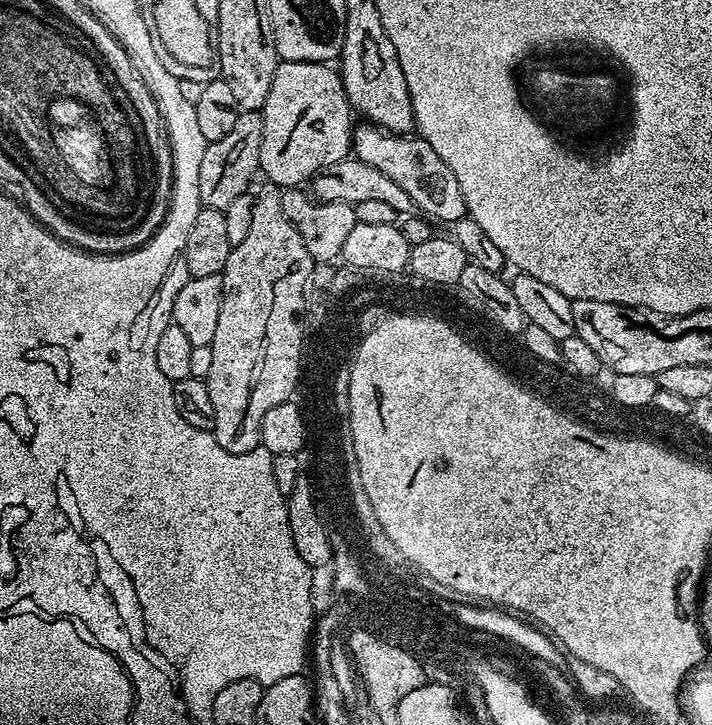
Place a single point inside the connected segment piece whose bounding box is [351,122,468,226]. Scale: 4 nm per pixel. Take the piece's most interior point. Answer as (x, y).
(409, 161)

